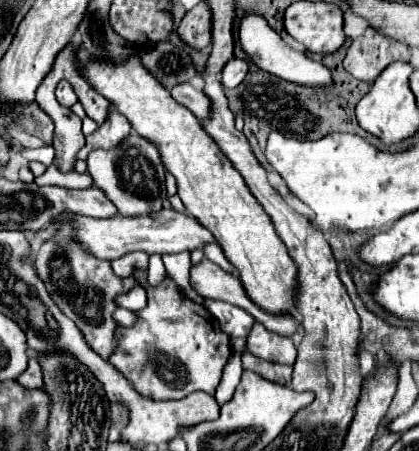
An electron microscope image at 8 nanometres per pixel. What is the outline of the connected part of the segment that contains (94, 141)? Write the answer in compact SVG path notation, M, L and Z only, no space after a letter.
M111 107L111 113L107 117L107 121L87 137L85 147L77 153L79 159L87 159L87 155L91 153L91 149L105 149L111 151L119 145L119 141L123 141L131 131L131 125L127 125L127 119L121 113L115 113L115 109Z

